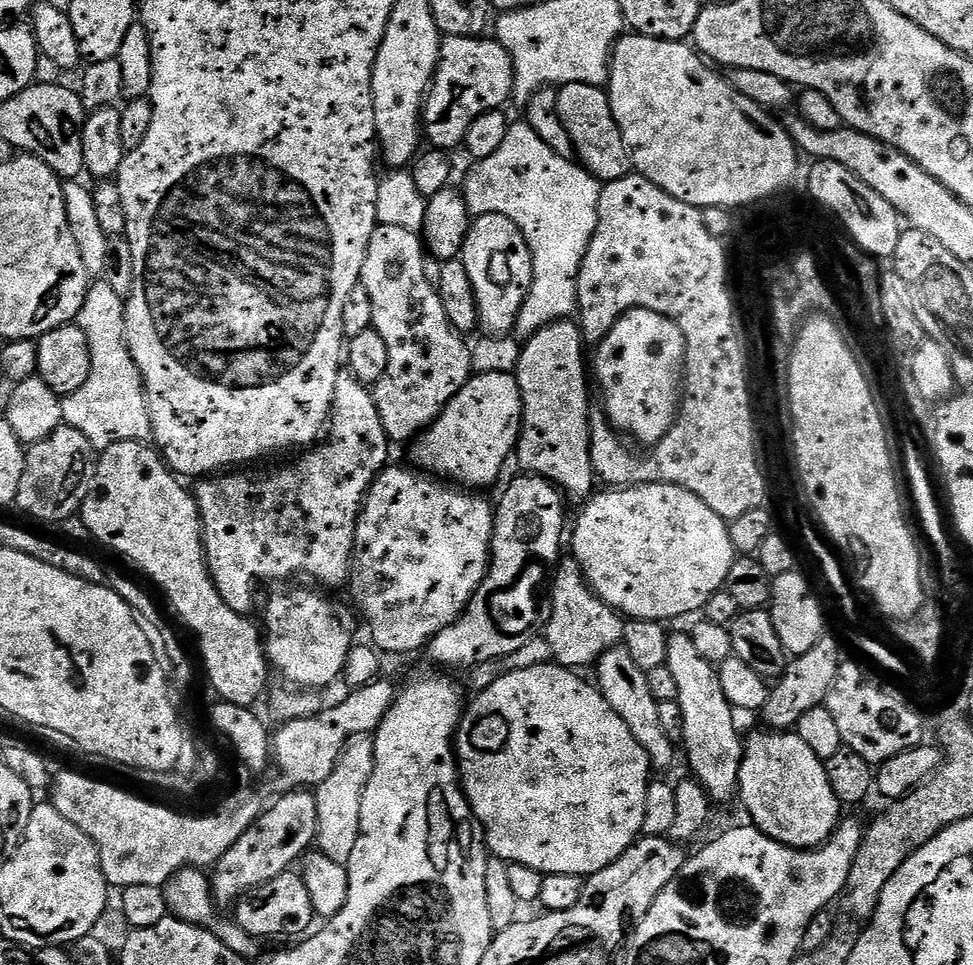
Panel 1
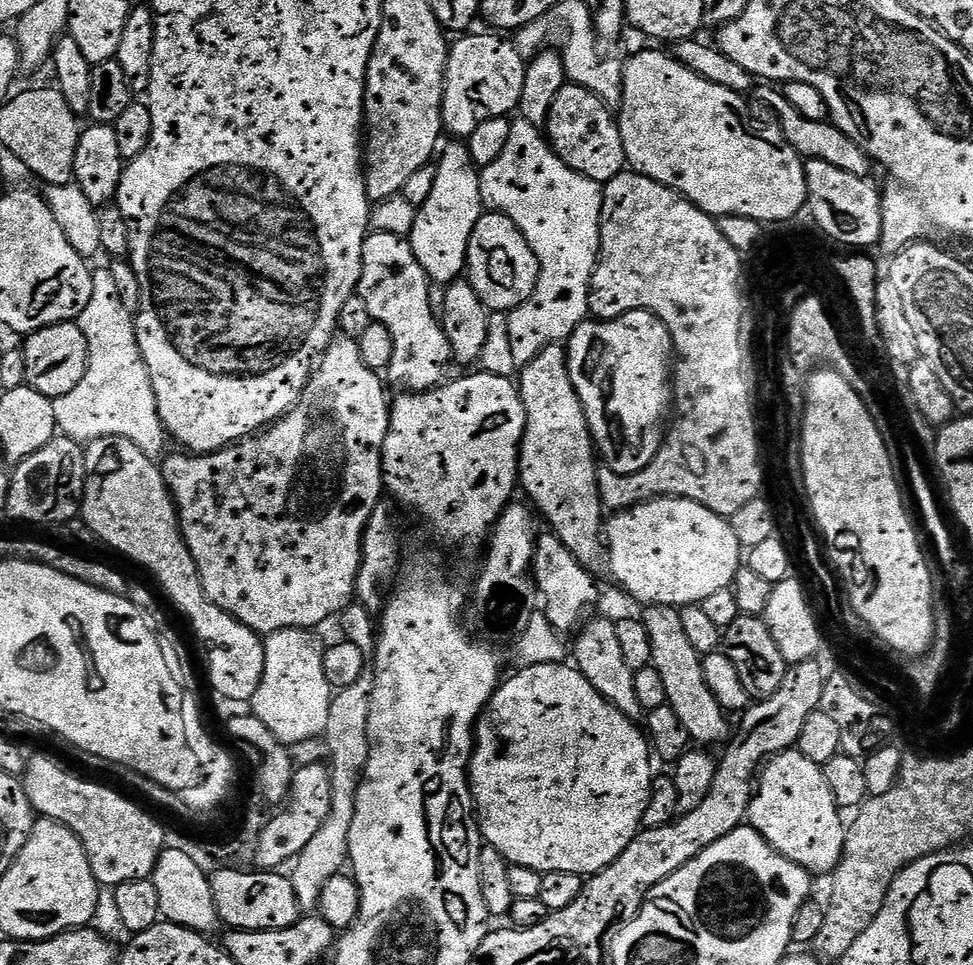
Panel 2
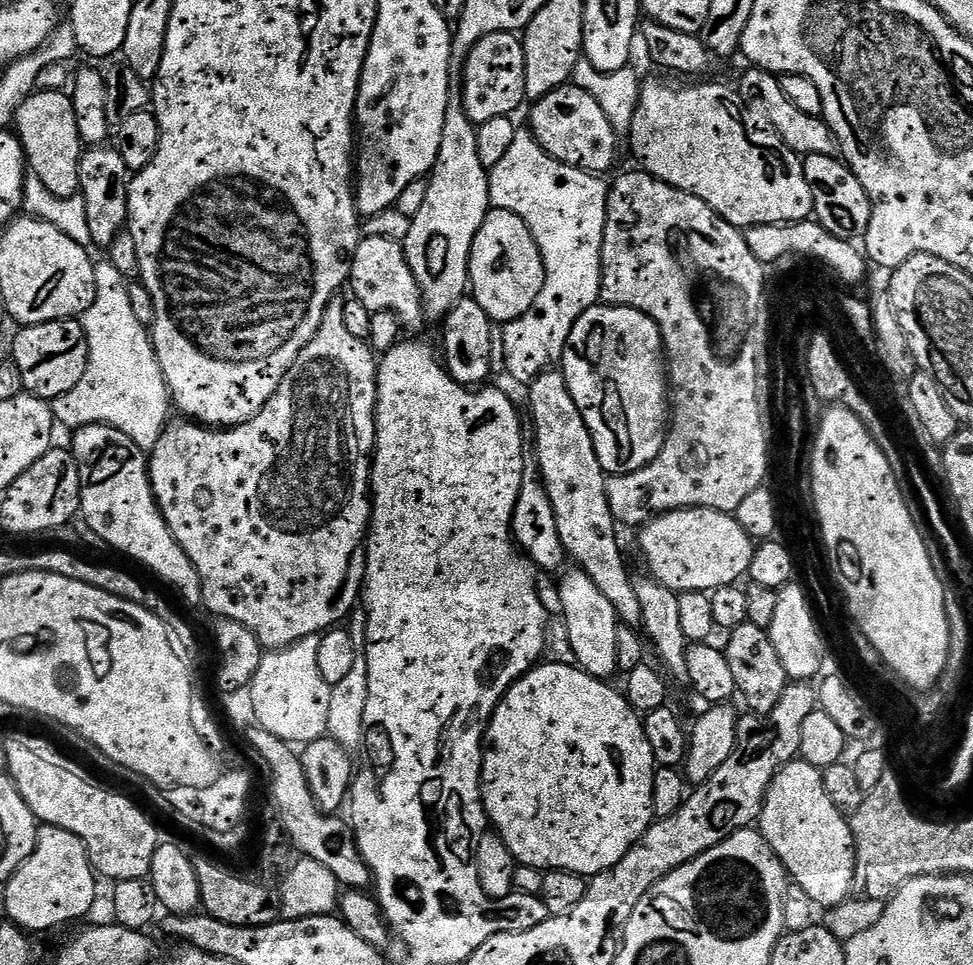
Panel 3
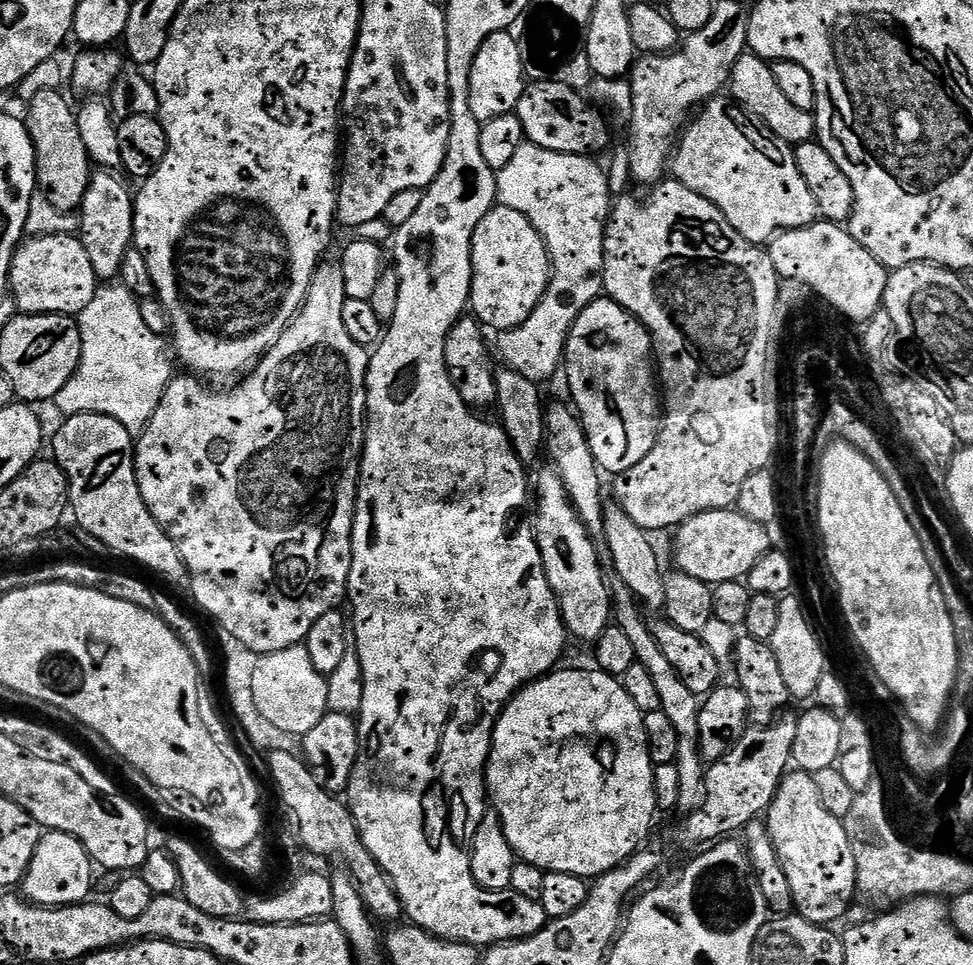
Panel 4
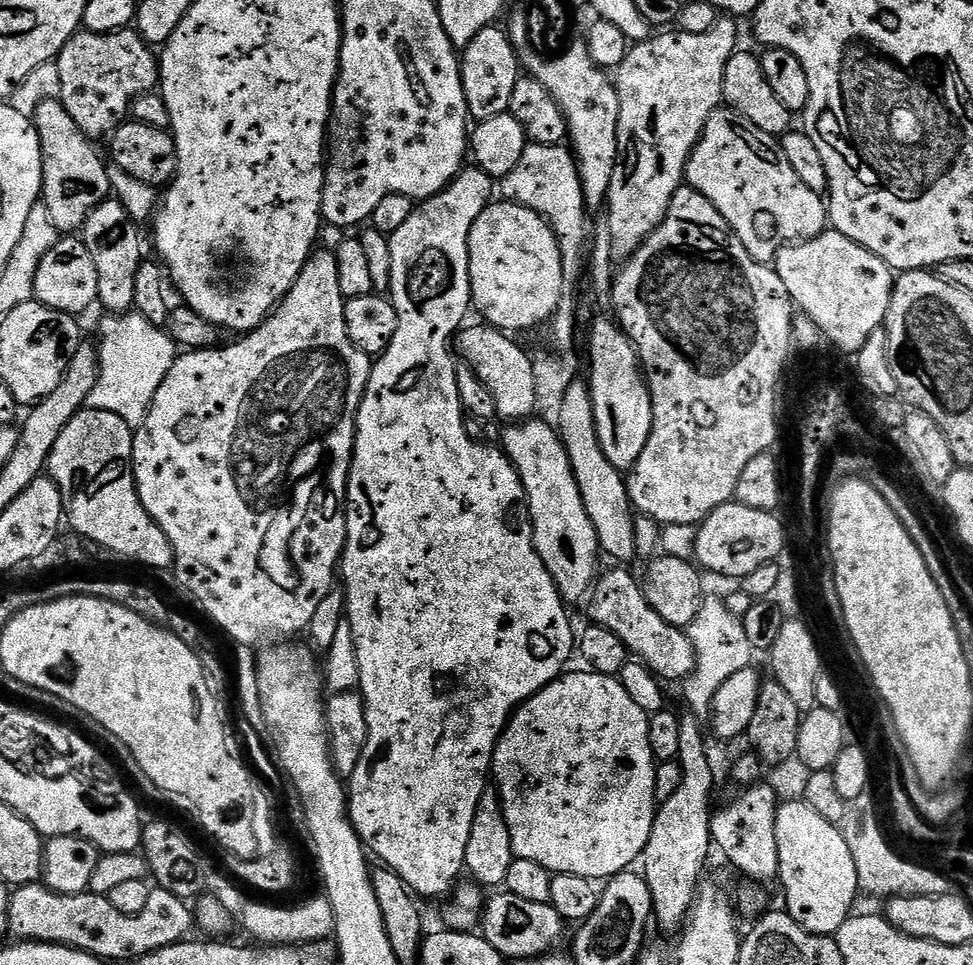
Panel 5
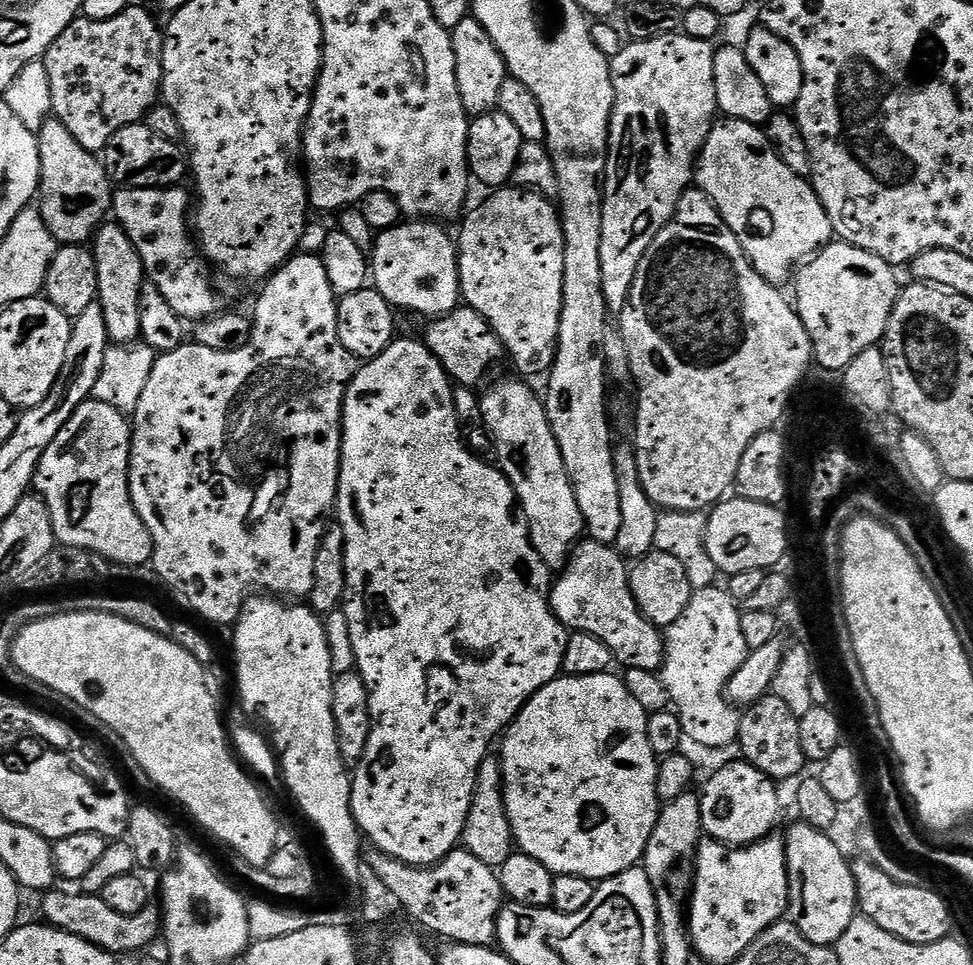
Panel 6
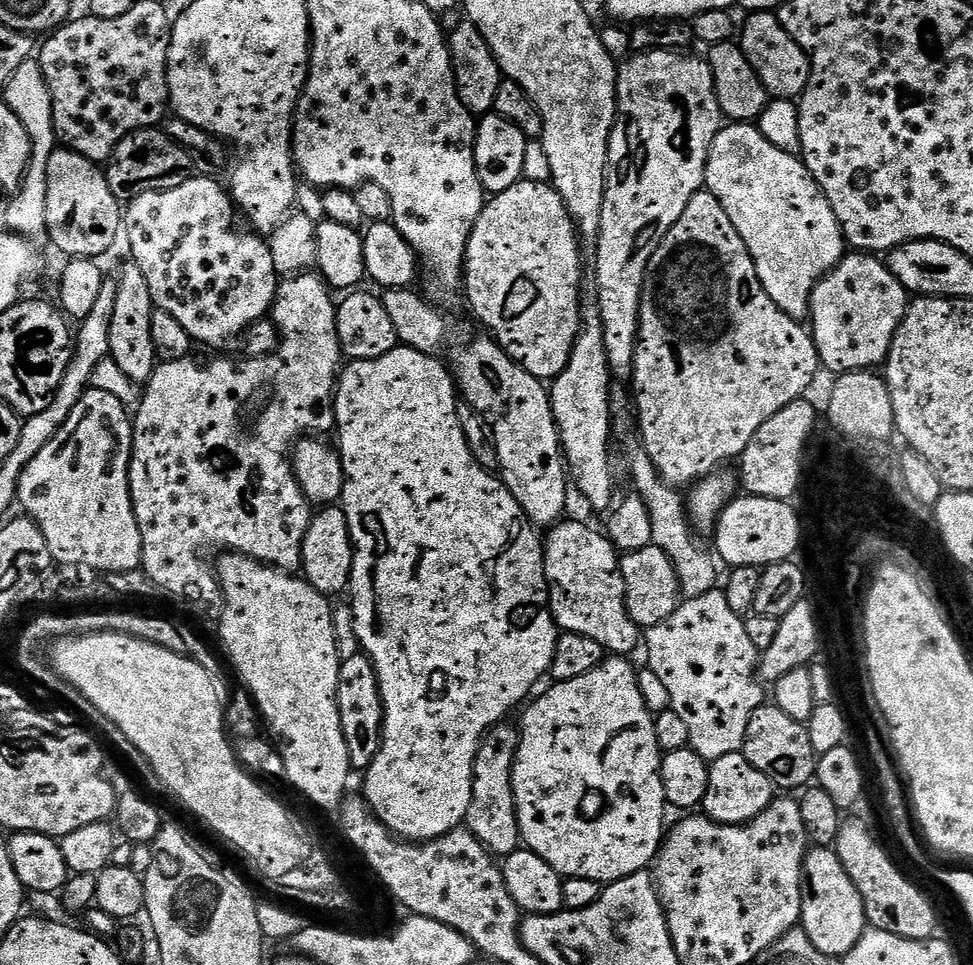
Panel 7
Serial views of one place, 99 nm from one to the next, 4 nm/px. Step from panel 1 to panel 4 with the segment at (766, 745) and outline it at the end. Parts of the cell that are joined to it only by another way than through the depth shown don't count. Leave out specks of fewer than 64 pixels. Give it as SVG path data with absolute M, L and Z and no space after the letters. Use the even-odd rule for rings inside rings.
M796 770L785 775L767 810L766 823L770 838L774 842L774 850L782 862L782 870L786 870L786 882L790 882L795 911L815 924L835 925L835 920L842 919L844 911L846 916L853 907L852 900L854 904L854 897L857 895L854 850L850 850L850 838L846 838L844 821L834 818L834 814L830 814L826 806L822 806L822 801L818 799L818 790L809 773Z

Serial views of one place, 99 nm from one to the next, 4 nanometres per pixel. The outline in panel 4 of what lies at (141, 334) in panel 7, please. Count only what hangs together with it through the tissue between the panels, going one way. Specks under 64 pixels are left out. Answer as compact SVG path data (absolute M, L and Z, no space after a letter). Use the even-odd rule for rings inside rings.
M112 170L93 171L86 198L82 198L78 209L80 231L78 238L90 257L90 266L94 266L97 281L112 282L120 275L122 258L126 258L129 248L133 247L134 237L134 196L119 180Z

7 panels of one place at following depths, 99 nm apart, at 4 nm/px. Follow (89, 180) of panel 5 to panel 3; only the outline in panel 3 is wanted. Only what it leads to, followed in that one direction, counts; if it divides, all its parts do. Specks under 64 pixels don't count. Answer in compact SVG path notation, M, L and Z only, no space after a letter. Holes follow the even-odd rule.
M37 90L18 106L14 131L24 148L26 168L58 198L70 198L80 191L80 157L86 145L78 134L78 118L74 118L72 97L67 91L46 92Z

